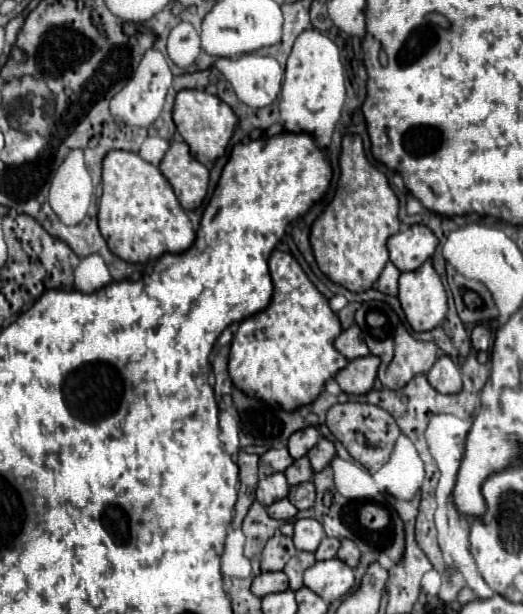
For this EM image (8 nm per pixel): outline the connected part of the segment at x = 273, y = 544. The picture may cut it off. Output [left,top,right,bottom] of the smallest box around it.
[261,533,297,571]

